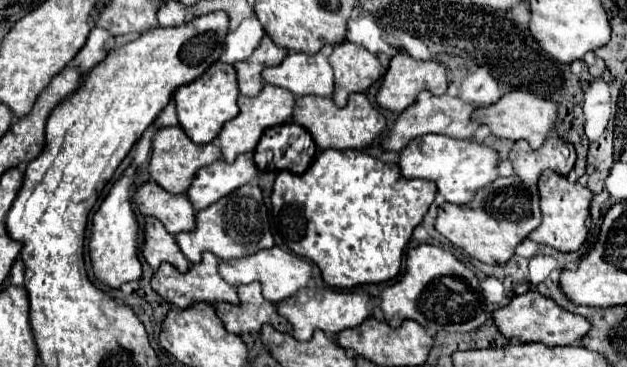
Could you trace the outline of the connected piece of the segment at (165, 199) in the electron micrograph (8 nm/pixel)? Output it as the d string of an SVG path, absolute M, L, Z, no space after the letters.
M155 181L137 187L135 205L143 215L157 217L171 235L195 229L195 209L187 195L171 195Z

